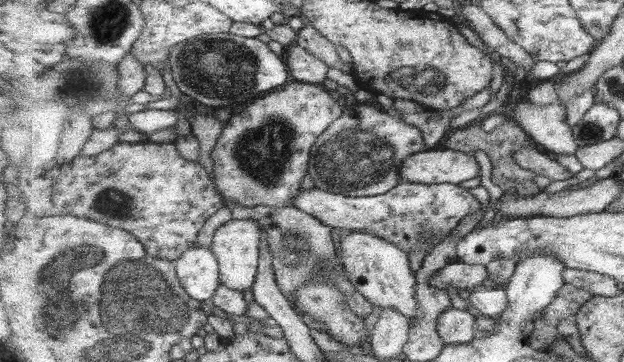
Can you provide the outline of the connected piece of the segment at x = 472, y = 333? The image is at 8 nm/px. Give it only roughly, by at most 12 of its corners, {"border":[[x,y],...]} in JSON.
{"border":[[448,308],[438,316],[445,345],[476,338],[476,316]]}

